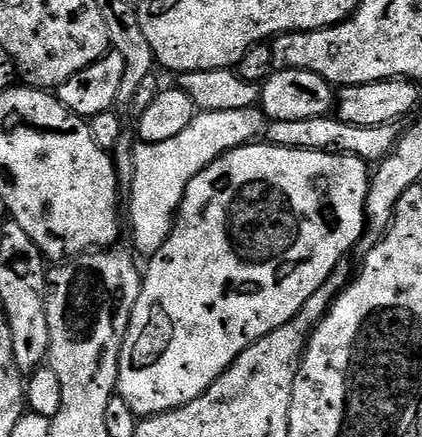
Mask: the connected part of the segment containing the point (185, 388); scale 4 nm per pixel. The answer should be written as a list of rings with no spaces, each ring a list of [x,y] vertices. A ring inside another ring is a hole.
[[[255,141],[245,147],[238,147],[222,155],[214,163],[207,165],[202,172],[188,185],[182,198],[182,205],[178,208],[174,230],[171,231],[168,241],[149,260],[144,267],[142,276],[142,292],[134,307],[129,308],[128,322],[122,341],[122,356],[118,362],[118,389],[117,394],[128,404],[139,417],[162,415],[177,407],[188,405],[196,401],[212,386],[220,376],[231,367],[260,337],[272,333],[272,329],[280,329],[288,321],[300,313],[304,301],[328,281],[338,263],[347,258],[346,254],[360,240],[366,230],[366,198],[370,188],[371,168],[366,160],[358,159],[355,155],[329,155],[319,151],[297,151],[287,147],[275,147],[266,141]]]

